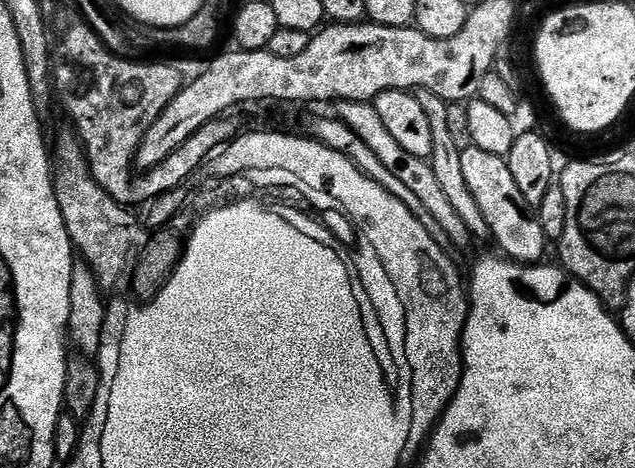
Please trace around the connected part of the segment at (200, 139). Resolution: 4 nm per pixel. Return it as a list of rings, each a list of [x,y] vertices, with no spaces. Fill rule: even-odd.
[[[77,20],[77,23],[75,23],[74,26],[67,27],[66,30],[62,32],[61,39],[59,39],[58,42],[56,39],[55,49],[53,51],[53,89],[55,91],[55,98],[60,105],[61,102],[65,105],[65,110],[69,113],[70,120],[73,121],[73,123],[71,123],[72,129],[75,131],[77,137],[80,138],[82,146],[85,147],[85,159],[89,161],[89,171],[91,172],[91,176],[97,181],[100,188],[103,188],[103,192],[107,192],[107,195],[111,196],[111,198],[117,201],[119,205],[128,208],[138,208],[137,206],[143,205],[144,202],[148,202],[148,204],[152,203],[154,200],[160,198],[161,195],[169,194],[173,187],[190,181],[190,179],[192,179],[193,176],[196,175],[198,171],[218,153],[218,151],[228,146],[239,134],[239,129],[237,130],[237,122],[233,119],[233,116],[222,116],[217,118],[215,121],[207,123],[203,128],[199,128],[199,132],[195,132],[191,136],[191,140],[184,142],[178,150],[171,152],[171,156],[167,156],[167,160],[163,160],[163,164],[159,164],[155,168],[144,171],[140,176],[135,176],[133,161],[137,155],[139,144],[147,132],[147,128],[151,128],[151,124],[155,124],[155,120],[159,120],[159,112],[163,112],[163,108],[167,108],[167,104],[171,104],[171,100],[177,95],[183,85],[183,77],[181,78],[180,72],[177,71],[175,67],[164,66],[163,63],[157,62],[161,60],[153,60],[153,63],[141,61],[142,60],[123,58],[121,55],[108,50],[102,38],[99,37],[99,35],[89,27],[88,22],[84,20]]]

